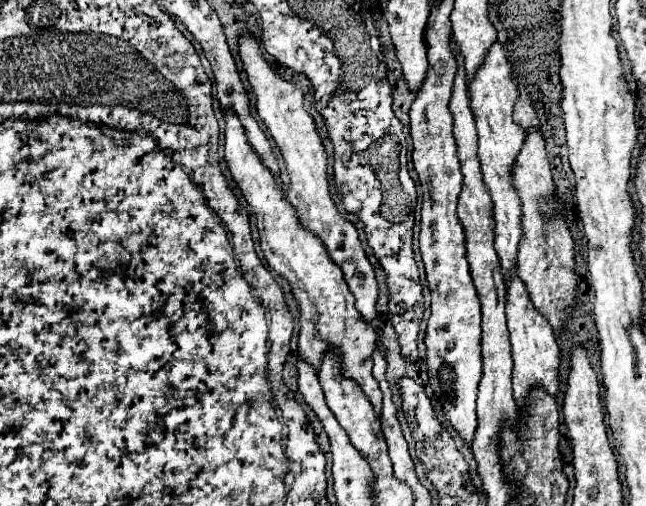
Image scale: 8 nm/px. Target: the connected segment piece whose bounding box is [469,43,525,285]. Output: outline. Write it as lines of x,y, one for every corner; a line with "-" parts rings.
493,43
489,49
485,63
479,67
475,79
471,81
471,109
475,115
477,131
479,131
479,159
481,159
481,171
483,171
483,181
493,197
493,219
495,219
495,249
499,255
499,263
503,269
505,285
509,283
509,275
515,273
517,265
517,245
521,241
521,199
513,187
513,165
515,157
519,155
523,141
525,141
525,131
521,125
513,121
513,105
517,101
517,87
511,81
511,69
509,61
505,55
505,49
501,43

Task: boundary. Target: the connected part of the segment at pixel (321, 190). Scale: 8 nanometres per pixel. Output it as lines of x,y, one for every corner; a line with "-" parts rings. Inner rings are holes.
243,35
239,49
241,49
241,59
245,63
249,83
255,91
255,97
257,97
257,113
263,119
263,123
267,125
271,137
275,139
275,143
277,143
277,147
283,155
285,167
289,171
289,177
291,177
291,187
287,191
289,205
295,209
299,223
307,231
315,233
321,239
321,243
325,243
325,251
329,253
329,259
335,265
341,267
343,277
345,277
351,293
357,299
355,307
357,307
361,319
371,323
377,317
377,311
375,311
375,301
377,301
375,273
373,273
373,267
371,267
371,263
365,255
361,241
359,241
357,229
339,215
339,211
335,209
335,203
329,195
327,155
325,155
321,137
317,133
317,127
315,127
311,115
303,109
303,93
293,83
281,79
269,67
269,63
265,63
253,35

